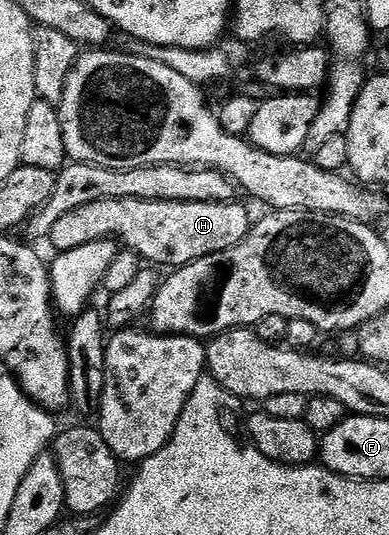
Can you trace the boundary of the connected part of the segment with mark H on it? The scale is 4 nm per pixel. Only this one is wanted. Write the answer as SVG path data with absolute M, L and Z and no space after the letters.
M99 199L95 203L87 203L75 211L67 211L55 227L51 227L48 244L54 245L57 253L71 251L75 247L83 247L83 243L116 239L124 248L133 249L146 262L154 266L169 265L180 267L195 259L203 259L212 253L235 247L249 233L251 216L240 205L240 200L231 201L152 201L151 199Z

